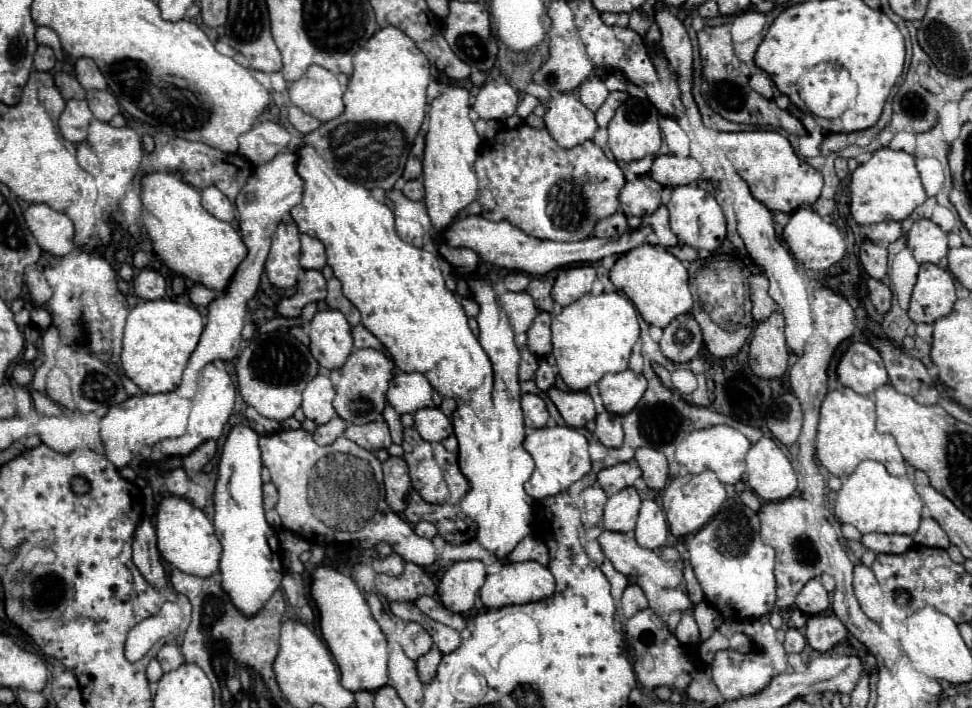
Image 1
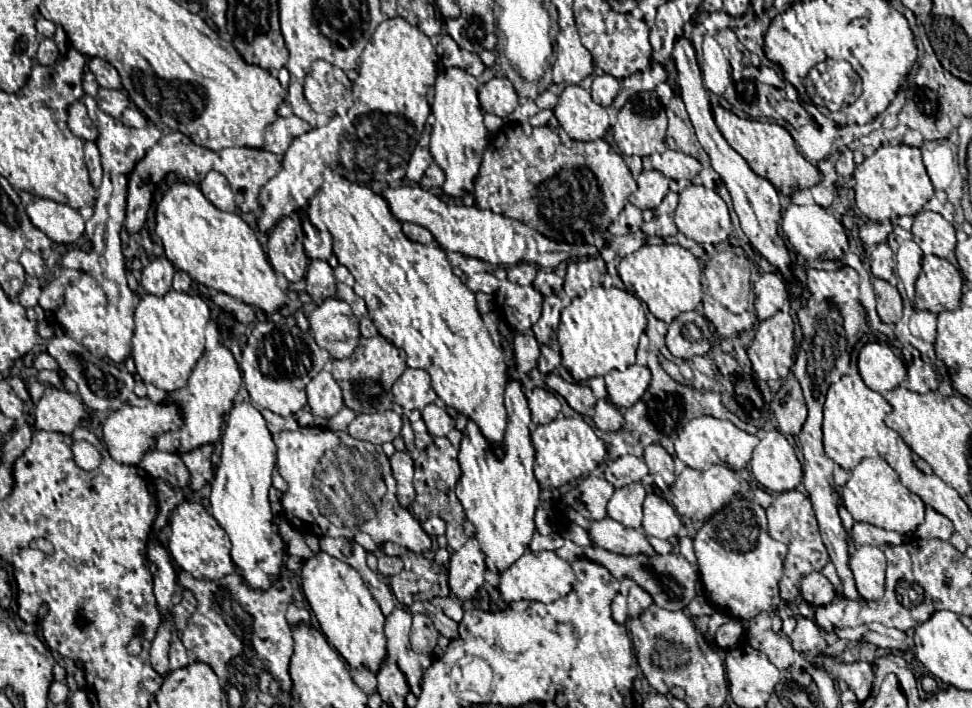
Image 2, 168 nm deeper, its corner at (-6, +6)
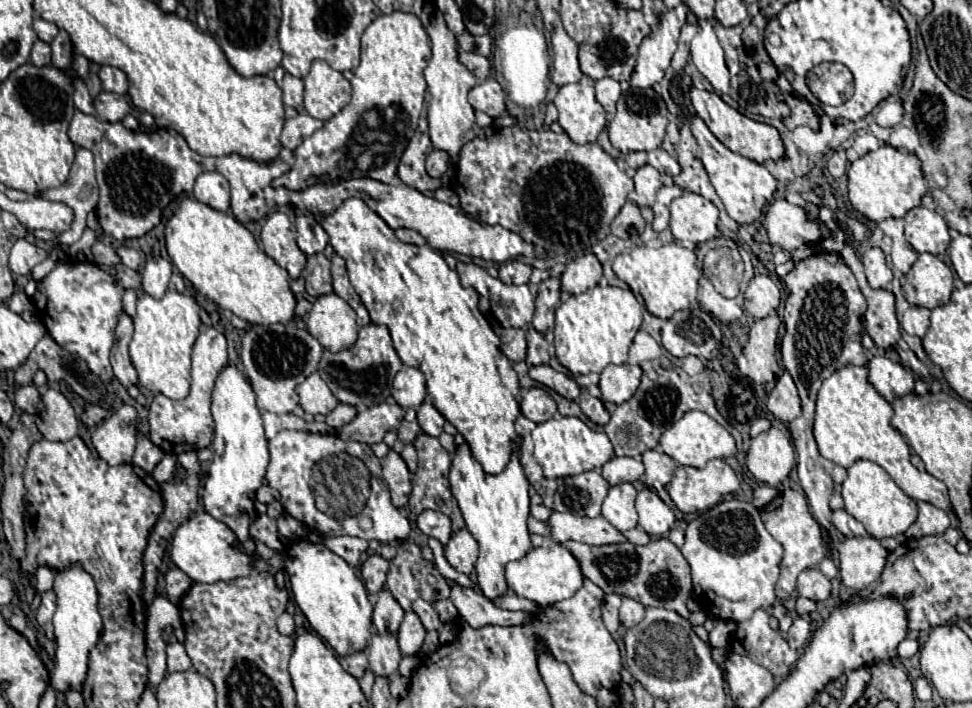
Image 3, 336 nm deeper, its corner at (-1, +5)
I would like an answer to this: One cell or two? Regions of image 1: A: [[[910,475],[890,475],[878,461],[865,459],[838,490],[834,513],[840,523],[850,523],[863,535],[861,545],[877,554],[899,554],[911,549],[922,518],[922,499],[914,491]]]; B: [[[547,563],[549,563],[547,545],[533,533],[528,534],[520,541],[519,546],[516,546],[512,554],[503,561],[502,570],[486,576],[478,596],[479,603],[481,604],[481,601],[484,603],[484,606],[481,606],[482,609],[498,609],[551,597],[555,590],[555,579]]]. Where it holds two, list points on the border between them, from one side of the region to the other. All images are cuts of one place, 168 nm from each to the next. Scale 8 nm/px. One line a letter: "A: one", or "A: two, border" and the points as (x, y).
A: two, border (863, 534), (875, 531), (902, 533), (912, 536)
B: two, border (504, 561), (537, 560), (546, 566)

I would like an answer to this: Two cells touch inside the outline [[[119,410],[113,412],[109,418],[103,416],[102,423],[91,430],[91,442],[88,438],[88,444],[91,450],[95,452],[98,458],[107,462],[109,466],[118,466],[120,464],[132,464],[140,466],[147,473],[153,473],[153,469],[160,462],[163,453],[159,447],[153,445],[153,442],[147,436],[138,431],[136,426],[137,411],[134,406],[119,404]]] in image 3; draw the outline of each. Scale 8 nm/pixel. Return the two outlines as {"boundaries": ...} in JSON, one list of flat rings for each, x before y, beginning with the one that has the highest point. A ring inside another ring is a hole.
{"boundaries":[[[119,404,119,410,109,418,103,416,102,423,91,430,88,444,98,458,109,466,132,464,136,447,137,411,134,406]],[[137,431,136,447,132,458,132,465,140,466,147,473,153,473,163,456,162,451,147,436]]]}

